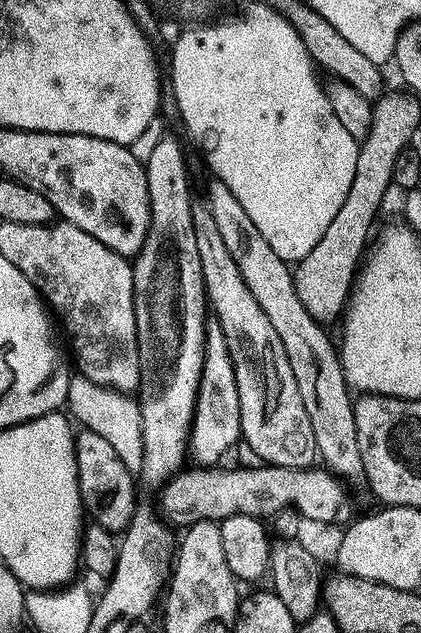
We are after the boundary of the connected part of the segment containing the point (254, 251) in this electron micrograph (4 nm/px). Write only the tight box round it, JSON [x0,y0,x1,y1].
[206,178,360,469]

